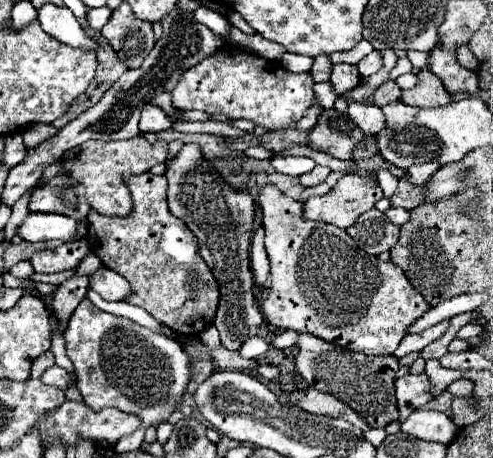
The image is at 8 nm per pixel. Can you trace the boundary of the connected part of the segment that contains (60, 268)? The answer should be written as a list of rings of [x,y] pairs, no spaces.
[[[74,240],[74,242],[62,244],[54,250],[34,252],[30,262],[32,262],[34,272],[56,274],[56,272],[64,272],[64,270],[74,270],[88,252],[90,252],[90,246],[86,240]]]

